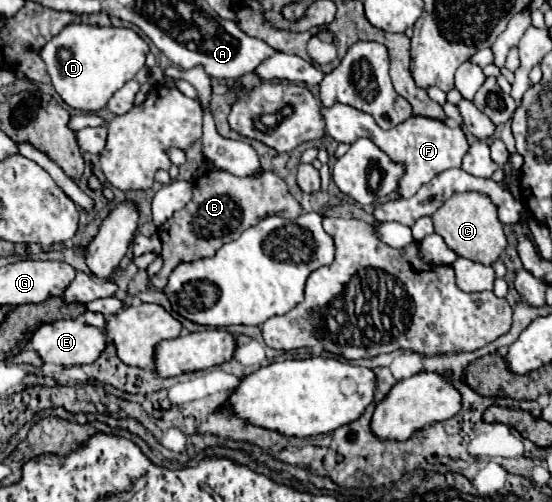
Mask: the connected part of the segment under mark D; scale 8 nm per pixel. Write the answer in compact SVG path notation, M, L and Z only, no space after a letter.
M70 24L50 42L46 42L38 54L46 62L46 70L52 78L54 90L70 108L76 108L82 112L100 112L108 104L108 100L114 96L114 92L120 90L128 80L132 80L136 72L144 66L148 44L130 28L114 28L114 26L100 28L100 26L88 26L88 24Z

